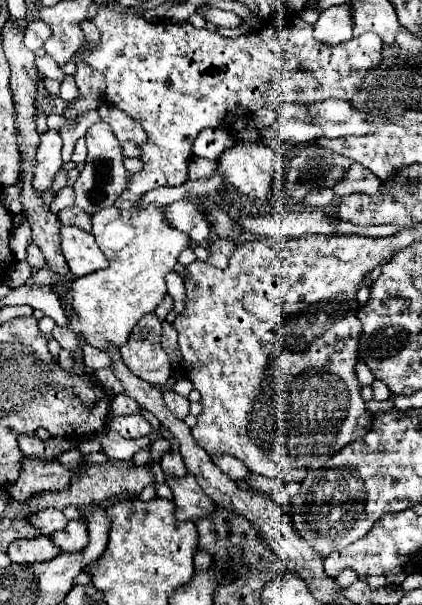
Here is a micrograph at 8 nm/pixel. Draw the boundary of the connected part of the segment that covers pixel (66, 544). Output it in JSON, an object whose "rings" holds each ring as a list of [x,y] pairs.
{"rings":[[[71,519],[67,523],[65,529],[61,531],[55,531],[51,535],[53,543],[61,547],[61,551],[79,551],[83,549],[87,543],[89,543],[89,537],[87,537],[87,525],[81,521],[81,519]]]}

